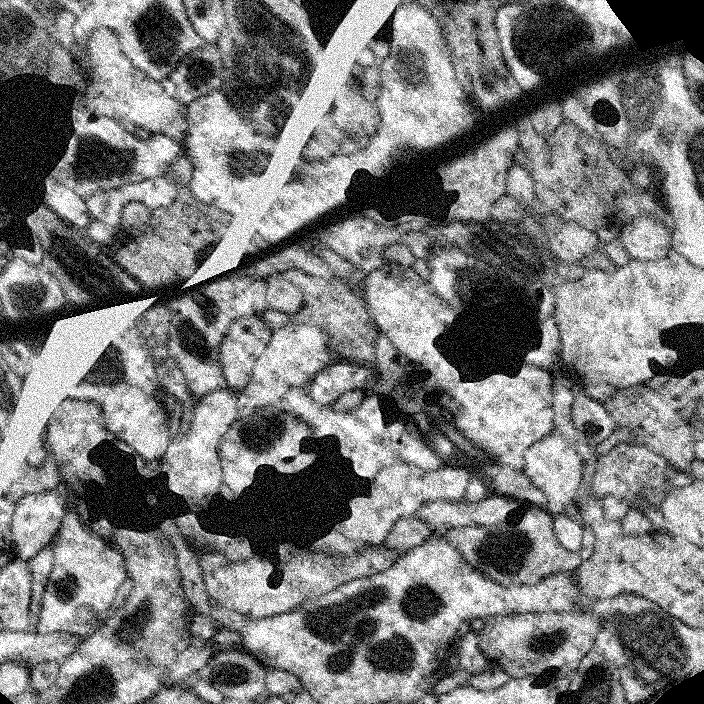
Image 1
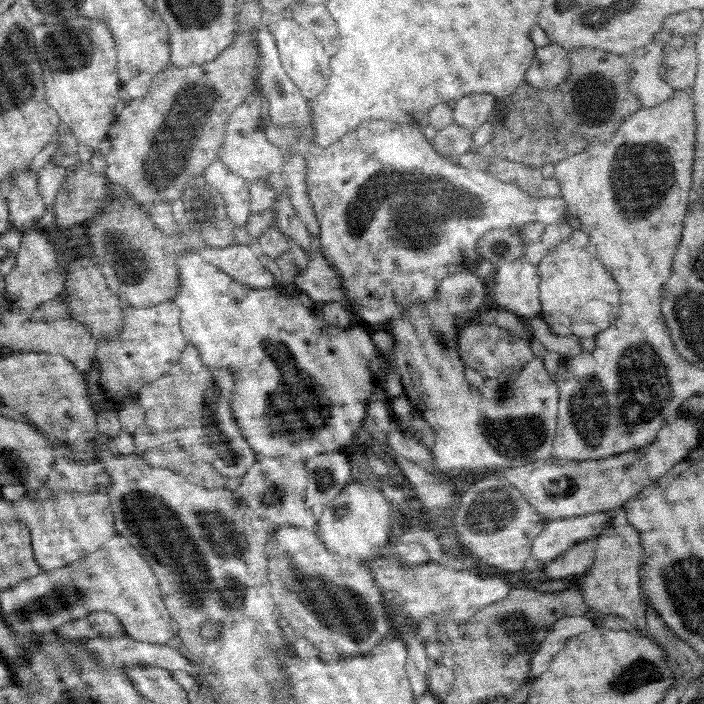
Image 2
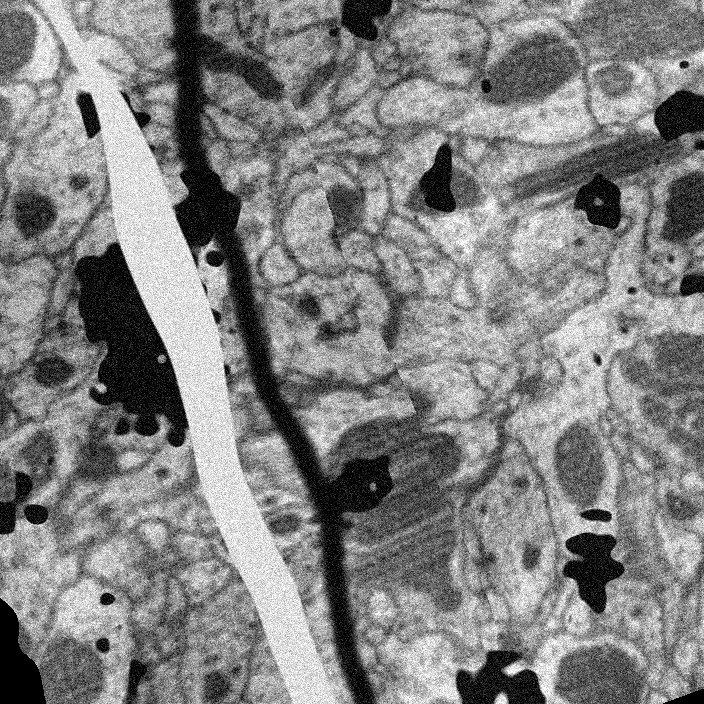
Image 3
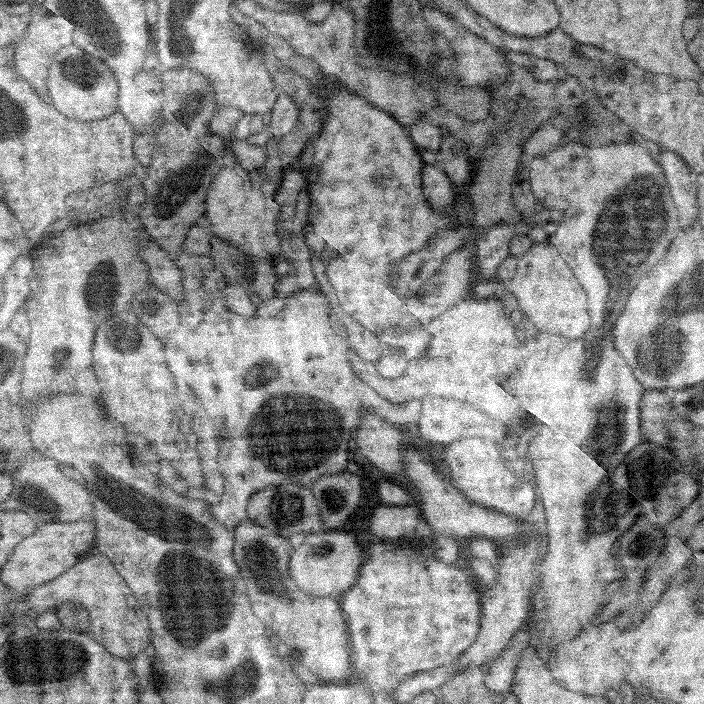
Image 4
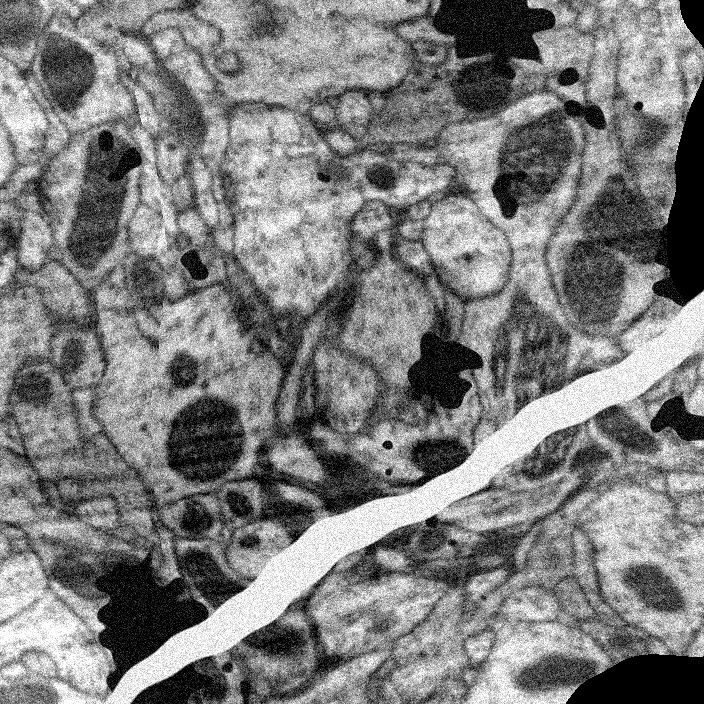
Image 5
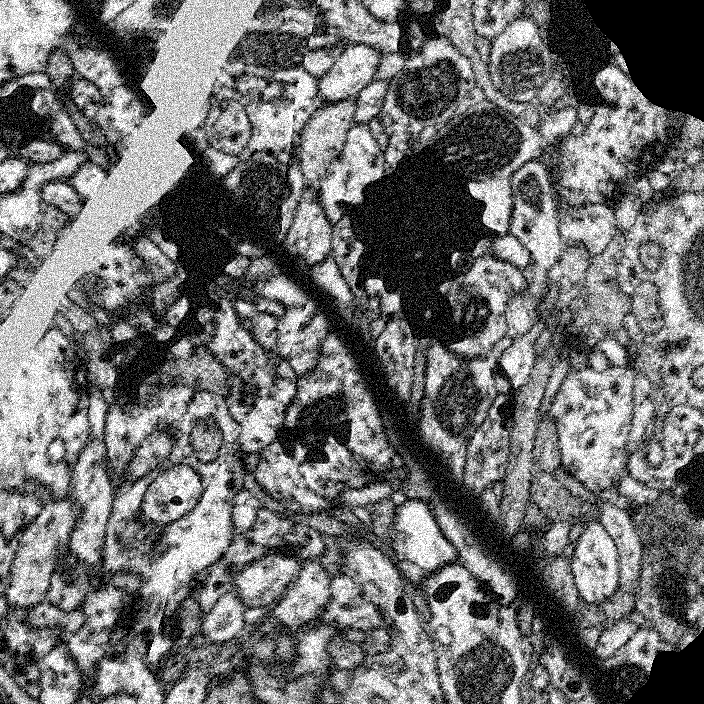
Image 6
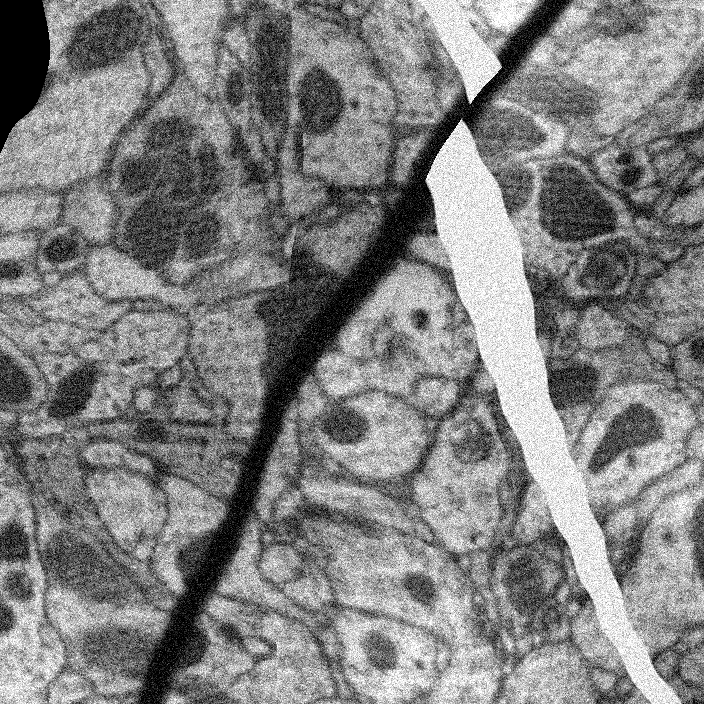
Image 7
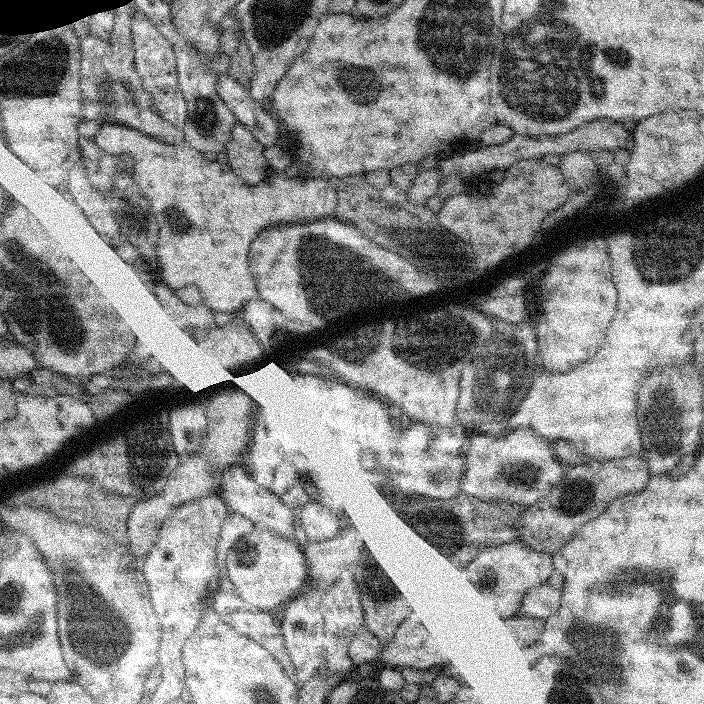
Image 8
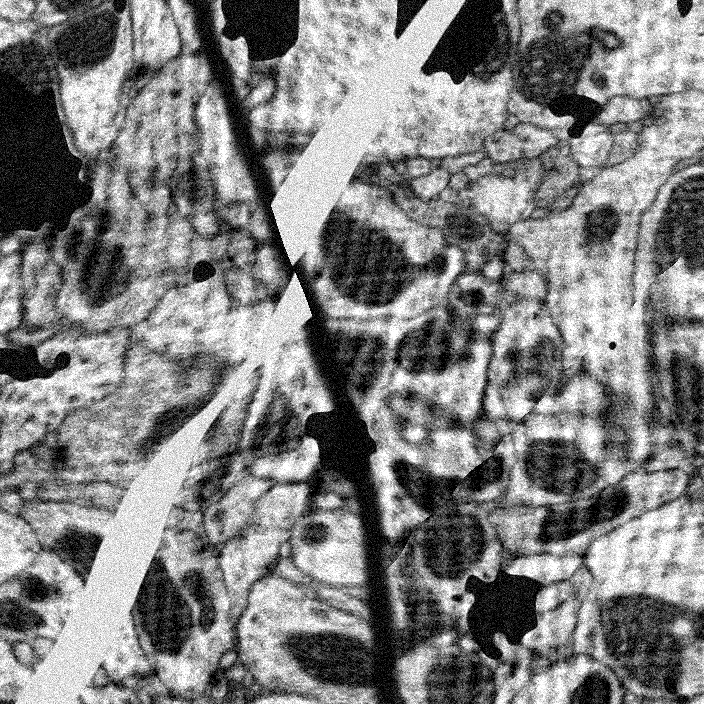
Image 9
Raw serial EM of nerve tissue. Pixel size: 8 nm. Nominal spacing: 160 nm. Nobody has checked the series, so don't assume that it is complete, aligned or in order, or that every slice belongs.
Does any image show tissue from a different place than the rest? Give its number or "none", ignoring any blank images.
6

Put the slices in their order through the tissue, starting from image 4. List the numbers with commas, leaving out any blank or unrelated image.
4, 5, 2, 9, 8, 7, 3, 1

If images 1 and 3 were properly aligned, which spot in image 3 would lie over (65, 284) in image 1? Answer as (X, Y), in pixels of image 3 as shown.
(601, 136)

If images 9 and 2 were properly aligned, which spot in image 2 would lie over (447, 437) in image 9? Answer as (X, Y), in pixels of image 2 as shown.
(516, 377)

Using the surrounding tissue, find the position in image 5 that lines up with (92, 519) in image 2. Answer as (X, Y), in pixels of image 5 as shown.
(30, 573)

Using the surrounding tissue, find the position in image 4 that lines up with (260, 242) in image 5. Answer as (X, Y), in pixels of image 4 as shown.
(357, 284)

